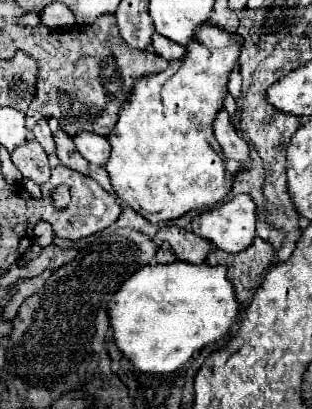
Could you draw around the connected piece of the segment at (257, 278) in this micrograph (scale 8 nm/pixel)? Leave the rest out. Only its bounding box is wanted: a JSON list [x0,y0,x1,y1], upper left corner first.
[207,237,275,293]

